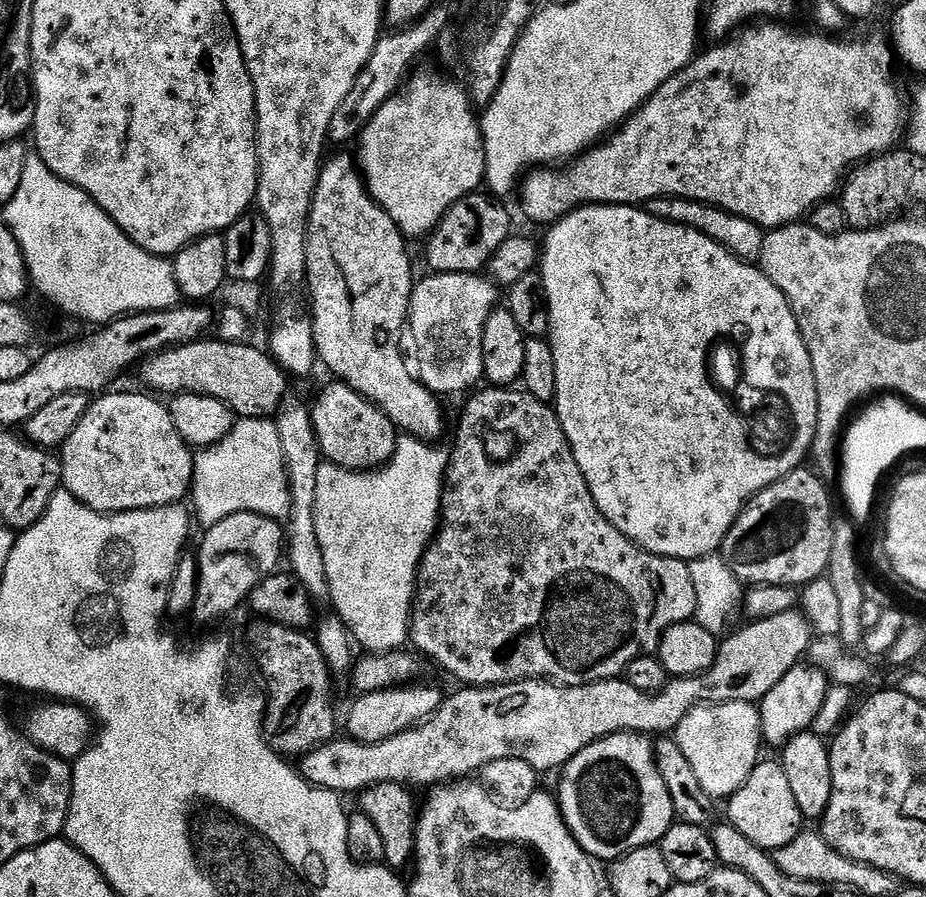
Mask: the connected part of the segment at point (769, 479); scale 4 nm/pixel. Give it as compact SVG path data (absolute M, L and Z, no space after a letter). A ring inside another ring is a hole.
M586 204L557 220L545 232L548 233L542 239L538 271L544 280L544 293L548 299L548 336L554 350L554 370L558 370L554 411L556 419L560 421L560 429L564 431L564 437L568 439L568 445L574 454L574 462L578 462L578 470L582 470L582 478L586 478L586 486L598 510L622 535L645 552L653 552L655 556L691 562L719 553L724 547L726 534L740 517L745 503L757 496L763 488L770 487L789 472L801 467L812 447L818 422L818 390L814 366L810 362L806 342L800 336L800 327L792 313L792 307L778 290L778 286L774 286L774 282L770 282L770 278L766 278L756 264L739 260L734 253L728 252L706 234L681 224L671 224L669 220L660 220L640 206ZM744 324L776 324L776 332L780 332L776 340L788 340L788 344L784 344L784 352L788 352L788 348L796 348L796 380L788 384L788 396L792 396L796 408L800 408L800 436L796 436L792 452L786 453L780 460L758 459L748 448L748 444L744 444L744 431L740 429L736 416L732 416L732 412L728 412L728 407L721 402L720 396L716 396L716 392L712 392L712 388L704 384L704 344L708 344L708 340L712 340L716 332L736 332L736 328L744 332Z

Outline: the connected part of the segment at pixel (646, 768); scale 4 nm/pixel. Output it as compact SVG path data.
M619 732L595 740L590 746L583 748L573 760L568 761L559 776L558 803L564 824L580 849L593 861L611 862L639 848L651 844L659 845L666 830L670 830L670 826L677 819L670 790L666 790L666 782L656 764L653 741L639 732Z

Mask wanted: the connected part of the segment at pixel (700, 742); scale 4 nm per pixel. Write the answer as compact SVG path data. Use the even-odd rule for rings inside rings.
M746 702L701 704L700 707L690 710L686 718L682 718L675 730L674 739L678 746L682 746L682 754L686 754L686 762L690 762L705 797L730 797L742 787L746 778L750 778L761 759L759 707Z

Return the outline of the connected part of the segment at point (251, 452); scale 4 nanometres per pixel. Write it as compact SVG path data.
M250 416L240 418L233 423L230 434L222 438L222 442L195 453L192 462L192 486L190 489L191 511L210 529L222 518L230 518L230 514L253 512L269 516L272 520L287 521L290 510L290 490L288 489L288 471L284 468L282 442L278 438L275 419Z

